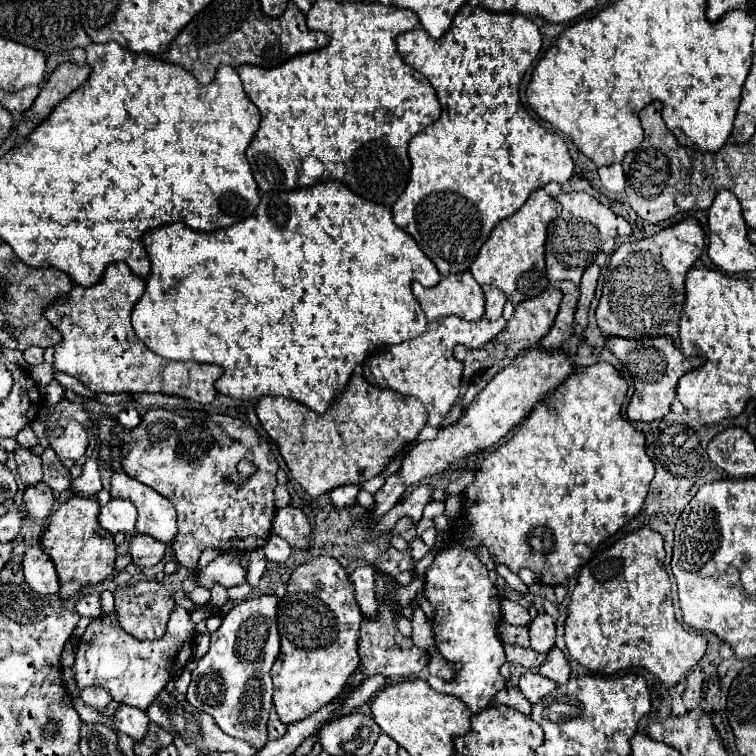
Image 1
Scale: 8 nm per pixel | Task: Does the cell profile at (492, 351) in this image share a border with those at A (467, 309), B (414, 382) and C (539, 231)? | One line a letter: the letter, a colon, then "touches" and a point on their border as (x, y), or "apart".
A: apart
B: touches (477, 347)
C: touches (533, 297)

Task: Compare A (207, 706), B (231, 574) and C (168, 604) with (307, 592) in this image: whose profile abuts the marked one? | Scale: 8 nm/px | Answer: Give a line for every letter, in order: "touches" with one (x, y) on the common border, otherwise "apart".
A: touches (276, 656)
B: apart
C: apart

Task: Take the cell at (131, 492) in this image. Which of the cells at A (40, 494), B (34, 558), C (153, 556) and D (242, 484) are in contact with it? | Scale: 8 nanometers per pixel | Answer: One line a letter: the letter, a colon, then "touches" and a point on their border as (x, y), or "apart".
A: apart
B: apart
C: touches (152, 537)
D: touches (158, 493)

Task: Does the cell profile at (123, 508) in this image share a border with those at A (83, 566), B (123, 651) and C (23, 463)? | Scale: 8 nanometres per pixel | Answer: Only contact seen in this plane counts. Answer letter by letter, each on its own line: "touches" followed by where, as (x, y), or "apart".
A: touches (98, 521)
B: apart
C: apart

